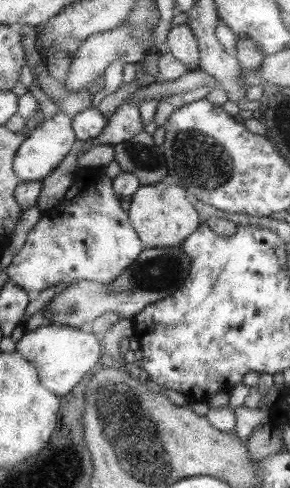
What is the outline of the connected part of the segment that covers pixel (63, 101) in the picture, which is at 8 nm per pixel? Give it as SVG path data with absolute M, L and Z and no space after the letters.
M40 62L33 69L35 71L35 80L43 92L52 98L53 102L59 106L59 111L67 116L77 116L81 110L91 108L92 93L83 89L83 91L67 91L61 80L55 80L47 70L45 64Z

